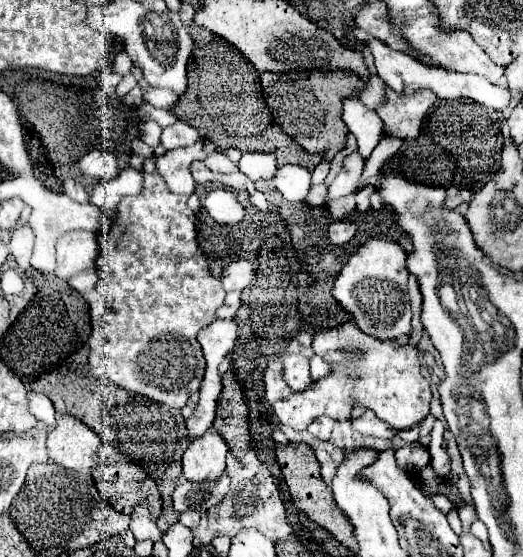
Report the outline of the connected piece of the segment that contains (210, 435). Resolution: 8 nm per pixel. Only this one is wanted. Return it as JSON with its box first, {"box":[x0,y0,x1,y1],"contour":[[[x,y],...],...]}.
{"box":[182,428,228,482],"contour":[[[210,428],[202,438],[196,438],[190,442],[188,450],[182,456],[182,472],[184,478],[190,482],[204,482],[204,480],[218,480],[222,472],[226,470],[226,454],[228,446]]]}

